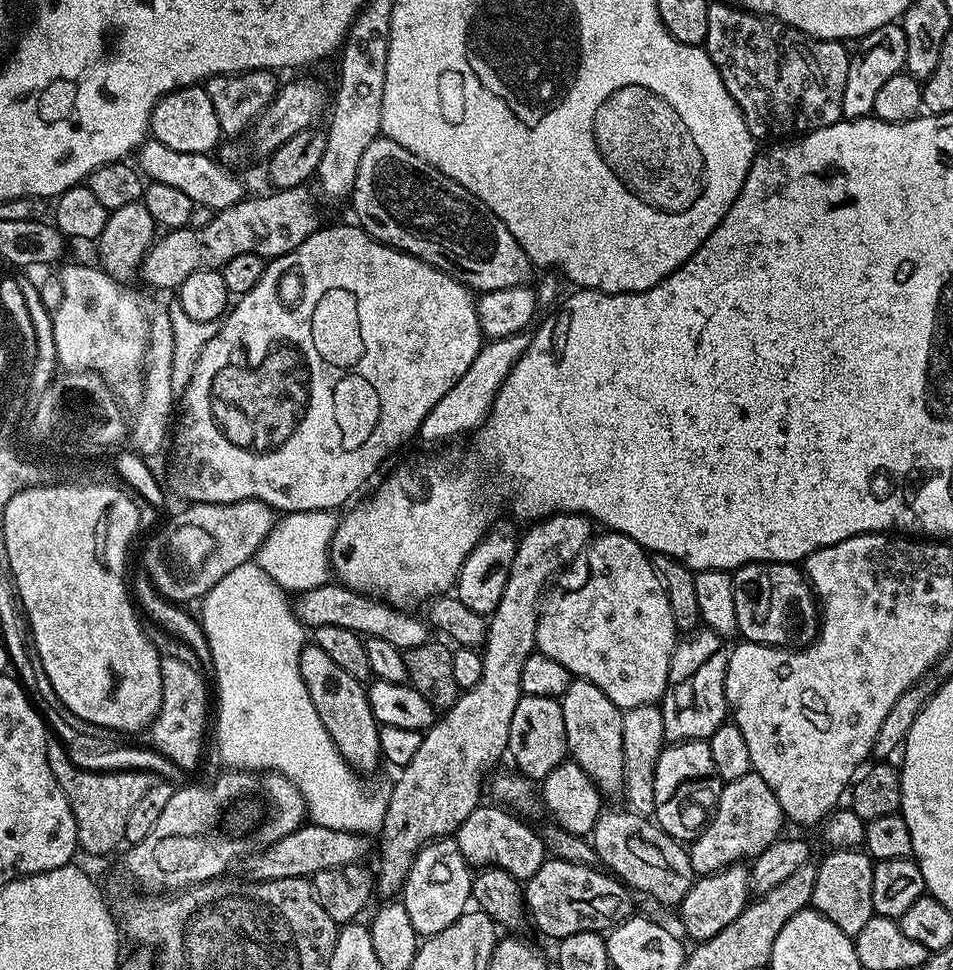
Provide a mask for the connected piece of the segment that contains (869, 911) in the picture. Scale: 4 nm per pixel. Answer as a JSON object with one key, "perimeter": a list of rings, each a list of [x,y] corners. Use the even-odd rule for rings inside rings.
{"perimeter":[[[838,848],[827,854],[829,856],[818,864],[818,882],[814,882],[811,907],[830,918],[838,930],[855,938],[874,914],[871,900],[874,861],[867,852],[854,848]]]}

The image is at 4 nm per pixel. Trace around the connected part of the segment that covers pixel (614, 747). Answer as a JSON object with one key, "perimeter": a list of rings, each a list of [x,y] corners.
{"perimeter":[[[573,679],[566,694],[559,697],[562,722],[566,722],[566,742],[571,763],[582,766],[601,793],[619,793],[624,787],[622,758],[622,718],[624,712],[598,686],[589,680]]]}

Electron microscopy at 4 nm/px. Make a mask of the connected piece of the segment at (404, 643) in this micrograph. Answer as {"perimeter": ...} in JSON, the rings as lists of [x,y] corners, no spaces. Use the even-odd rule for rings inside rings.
{"perimeter":[[[329,582],[309,592],[301,592],[297,600],[300,601],[295,601],[294,611],[300,617],[301,624],[312,630],[318,626],[342,626],[357,632],[361,638],[383,638],[385,642],[390,642],[390,646],[401,650],[422,646],[430,639],[429,625],[420,616],[412,616],[416,614],[403,608],[394,608],[377,597],[355,592],[339,582]]]}

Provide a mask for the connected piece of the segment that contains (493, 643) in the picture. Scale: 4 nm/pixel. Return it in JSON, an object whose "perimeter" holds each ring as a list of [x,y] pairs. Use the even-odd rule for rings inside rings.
{"perimeter":[[[557,512],[555,516],[545,516],[533,523],[532,528],[523,537],[522,535],[516,541],[516,553],[514,554],[514,562],[510,562],[510,578],[506,578],[506,590],[502,590],[502,602],[498,602],[498,606],[490,614],[490,619],[487,621],[487,636],[482,647],[482,655],[480,661],[482,662],[482,678],[478,678],[478,682],[474,687],[461,691],[459,698],[454,702],[454,706],[450,706],[446,711],[437,719],[436,723],[422,735],[422,746],[418,746],[418,751],[414,753],[414,758],[410,758],[410,762],[404,768],[399,769],[396,780],[396,785],[391,785],[388,794],[388,809],[386,810],[386,818],[382,830],[378,834],[378,852],[380,848],[380,872],[375,873],[374,884],[384,898],[392,898],[392,896],[403,889],[406,878],[410,874],[410,866],[414,866],[414,858],[425,846],[432,840],[443,840],[451,837],[462,826],[462,822],[466,822],[466,818],[470,818],[470,814],[475,808],[481,807],[482,800],[480,800],[480,783],[497,767],[496,763],[500,759],[505,759],[508,750],[508,739],[510,738],[510,718],[514,718],[514,706],[518,706],[521,698],[520,683],[522,682],[522,666],[526,663],[526,658],[532,655],[536,647],[536,624],[540,620],[542,611],[542,603],[540,604],[540,595],[544,592],[544,587],[548,584],[548,579],[555,574],[560,568],[560,560],[567,558],[571,552],[585,551],[586,545],[593,539],[594,524],[589,517],[579,515],[574,512]]]}

